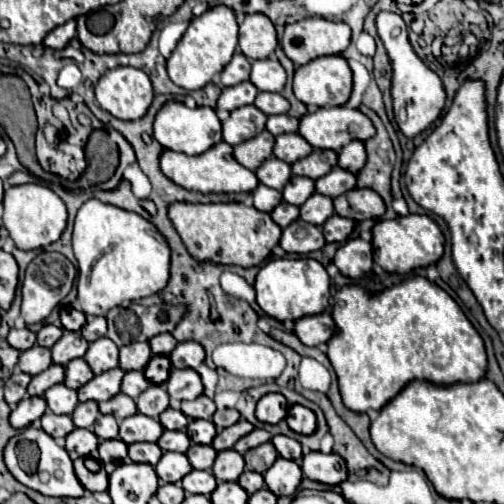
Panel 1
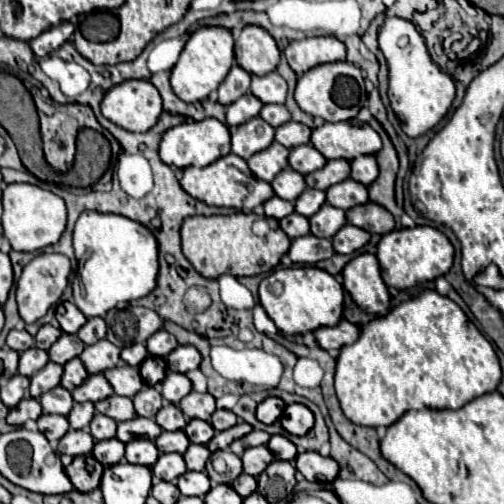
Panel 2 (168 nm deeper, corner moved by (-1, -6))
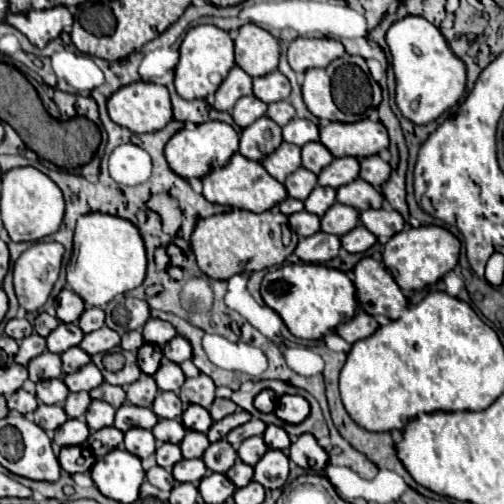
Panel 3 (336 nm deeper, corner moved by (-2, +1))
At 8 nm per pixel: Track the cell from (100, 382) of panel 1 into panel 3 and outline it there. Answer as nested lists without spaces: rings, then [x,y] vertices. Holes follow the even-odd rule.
[[[89,362],[89,364],[87,364],[85,368],[81,368],[79,372],[67,374],[67,376],[65,376],[65,384],[67,384],[67,388],[69,388],[71,392],[81,392],[81,390],[89,392],[89,390],[93,390],[93,388],[97,388],[97,386],[103,384],[103,376],[101,376],[99,368],[97,368],[93,362]]]

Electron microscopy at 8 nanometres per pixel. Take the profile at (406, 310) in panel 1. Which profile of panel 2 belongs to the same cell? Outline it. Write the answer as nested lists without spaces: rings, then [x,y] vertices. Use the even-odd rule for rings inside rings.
[[[426,289],[418,297],[394,307],[386,317],[372,319],[368,325],[362,327],[362,335],[360,335],[360,339],[356,343],[344,345],[340,349],[338,365],[336,365],[336,395],[338,395],[338,401],[340,401],[340,407],[342,407],[344,415],[352,423],[376,429],[376,427],[388,427],[388,425],[396,423],[406,411],[414,411],[414,409],[420,409],[420,407],[428,407],[428,409],[460,409],[466,403],[470,403],[472,399],[496,391],[496,387],[500,385],[500,379],[502,379],[502,369],[500,369],[500,361],[498,361],[498,355],[496,355],[492,343],[478,331],[478,327],[466,317],[466,313],[452,299],[448,299],[448,297],[444,297],[444,295],[436,293],[436,291]]]

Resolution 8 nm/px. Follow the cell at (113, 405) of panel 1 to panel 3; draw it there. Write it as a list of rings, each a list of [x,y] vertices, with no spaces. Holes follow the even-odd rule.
[[[103,382],[99,388],[91,390],[89,396],[91,396],[93,400],[103,400],[103,402],[107,402],[107,404],[111,404],[113,408],[119,408],[119,406],[125,404],[125,390],[123,390],[121,386],[113,386],[113,384],[107,384],[107,382]]]

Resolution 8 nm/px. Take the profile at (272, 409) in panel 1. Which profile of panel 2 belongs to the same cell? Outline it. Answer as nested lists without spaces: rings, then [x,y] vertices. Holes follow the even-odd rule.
[[[268,397],[264,399],[260,405],[258,405],[258,411],[256,411],[256,417],[260,423],[266,423],[266,425],[272,425],[274,421],[278,421],[278,417],[282,415],[286,403],[282,399],[276,399],[276,397]]]

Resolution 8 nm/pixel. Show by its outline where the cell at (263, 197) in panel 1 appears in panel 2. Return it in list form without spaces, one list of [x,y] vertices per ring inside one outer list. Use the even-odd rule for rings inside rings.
[[[272,197],[264,203],[264,211],[266,211],[266,217],[274,217],[274,219],[284,219],[288,215],[294,213],[294,203],[292,201],[284,201],[280,197]]]

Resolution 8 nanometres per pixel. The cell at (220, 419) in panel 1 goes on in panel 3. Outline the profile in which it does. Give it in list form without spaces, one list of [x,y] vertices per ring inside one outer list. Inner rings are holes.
[[[215,398],[215,402],[213,402],[213,406],[211,406],[211,410],[209,410],[209,414],[211,414],[211,418],[217,422],[217,420],[221,420],[221,418],[225,418],[225,416],[229,416],[229,414],[233,414],[237,410],[237,404],[233,402],[233,400],[225,400],[225,398]]]

